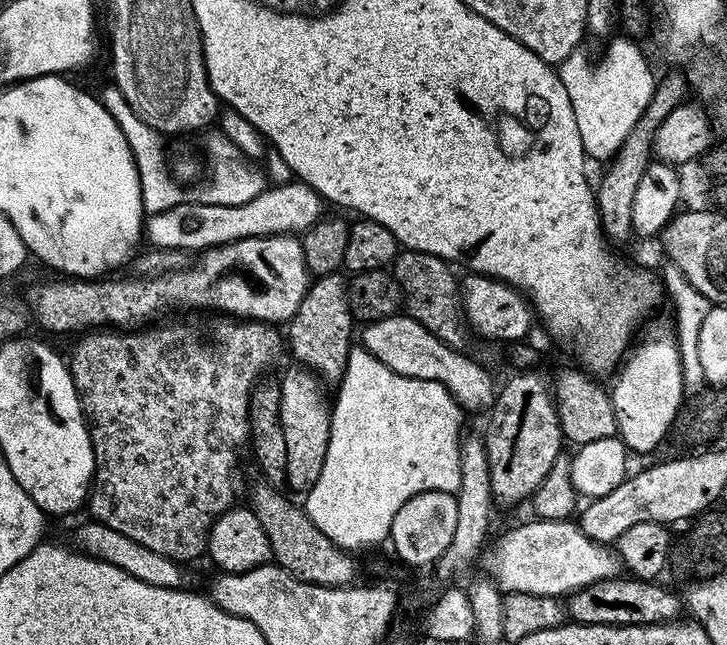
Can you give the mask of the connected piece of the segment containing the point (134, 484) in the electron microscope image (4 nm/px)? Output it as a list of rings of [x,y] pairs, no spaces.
[[[196,314],[193,320],[172,320],[169,324],[156,324],[141,327],[139,330],[88,330],[79,337],[80,340],[72,348],[72,357],[67,357],[66,363],[68,370],[72,374],[72,381],[76,387],[76,392],[80,396],[80,407],[84,410],[84,418],[88,426],[88,437],[92,439],[92,453],[96,459],[96,470],[92,473],[92,483],[90,485],[90,495],[86,501],[87,507],[92,507],[91,519],[98,524],[110,526],[110,530],[118,530],[118,534],[126,534],[126,538],[134,538],[134,542],[138,542],[141,546],[146,546],[146,550],[150,550],[159,556],[165,556],[177,562],[187,562],[186,560],[196,560],[199,556],[203,557],[208,551],[208,539],[210,538],[210,530],[214,526],[217,518],[226,511],[227,508],[233,507],[237,503],[236,500],[236,480],[232,477],[232,471],[236,468],[236,451],[240,447],[247,445],[250,440],[249,435],[249,408],[251,406],[251,394],[257,386],[258,381],[265,375],[263,373],[275,362],[280,356],[280,336],[282,340],[282,332],[279,327],[262,324],[258,320],[241,320],[223,314]]]

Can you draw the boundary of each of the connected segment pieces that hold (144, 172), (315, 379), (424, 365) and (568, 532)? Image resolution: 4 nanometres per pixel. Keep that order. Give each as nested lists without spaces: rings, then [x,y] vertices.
[[[108,86],[98,92],[98,99],[101,106],[110,114],[110,118],[114,118],[114,122],[118,122],[118,126],[130,146],[140,178],[145,213],[165,212],[174,206],[185,203],[186,196],[179,188],[181,185],[178,183],[177,177],[170,171],[170,164],[168,168],[168,160],[164,157],[164,144],[160,141],[163,140],[161,133],[146,126],[146,122],[142,122],[142,118],[138,118],[138,114],[134,114],[134,110],[130,106],[130,102],[126,102],[126,94],[122,94],[122,90]]]
[[[293,366],[284,372],[279,381],[281,388],[280,419],[286,438],[286,478],[291,491],[306,494],[318,482],[322,466],[326,462],[326,446],[332,423],[330,396],[324,393],[325,381],[312,369]]]
[[[407,314],[387,316],[386,319],[367,323],[362,332],[362,346],[379,361],[402,374],[403,377],[434,381],[443,385],[456,397],[461,409],[483,413],[491,409],[497,389],[492,388],[489,372],[463,351],[456,351],[435,338],[420,322]]]
[[[532,518],[529,524],[520,524],[510,529],[494,544],[486,552],[488,568],[492,571],[489,572],[491,579],[496,581],[496,587],[504,594],[521,592],[564,598],[594,582],[609,580],[622,568],[609,545],[591,540],[580,529],[579,523],[572,520]]]

